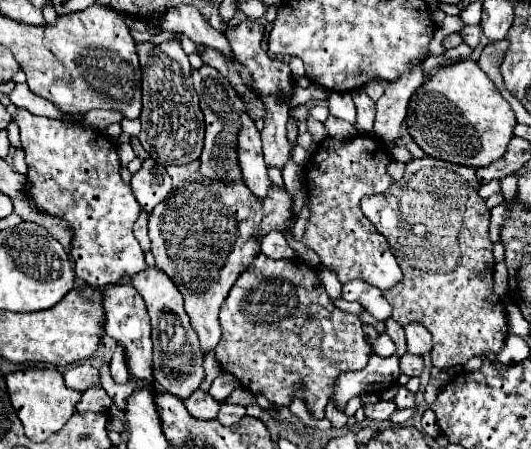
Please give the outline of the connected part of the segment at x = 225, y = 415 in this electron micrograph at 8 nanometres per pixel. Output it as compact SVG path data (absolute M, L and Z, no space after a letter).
M221 403L221 411L219 411L219 415L217 415L217 421L219 421L221 425L235 425L235 423L241 421L241 417L245 417L245 407Z

